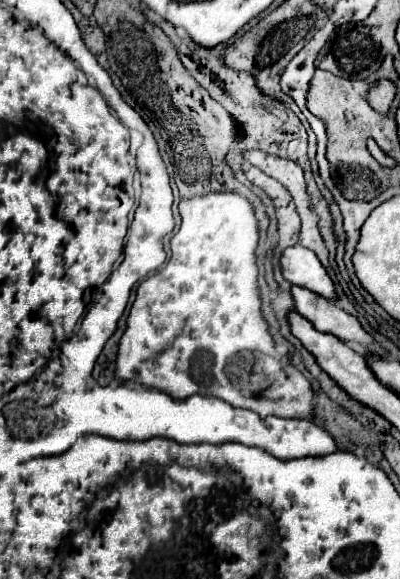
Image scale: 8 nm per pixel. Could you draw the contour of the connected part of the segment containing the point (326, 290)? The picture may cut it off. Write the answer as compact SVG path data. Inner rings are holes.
M293 246L287 248L281 256L281 268L283 276L295 284L303 286L307 290L313 290L315 294L327 298L327 300L337 300L337 292L333 286L333 280L327 276L323 264L315 256L315 252L303 248L303 246Z

